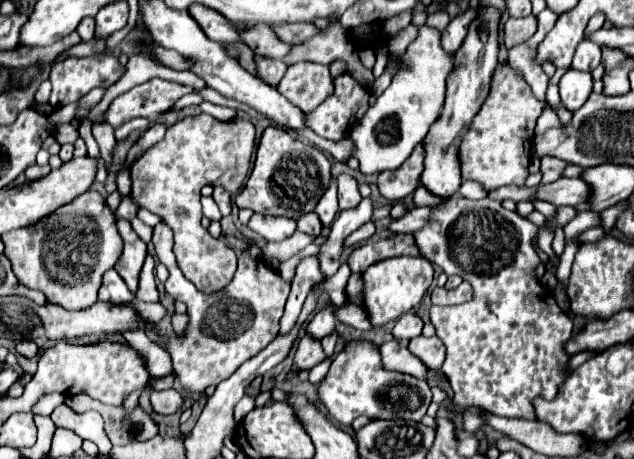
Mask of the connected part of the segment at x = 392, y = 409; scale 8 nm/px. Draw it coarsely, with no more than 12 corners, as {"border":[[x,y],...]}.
{"border":[[346,345],[318,395],[328,415],[420,421],[426,381],[382,369],[378,347]]}

